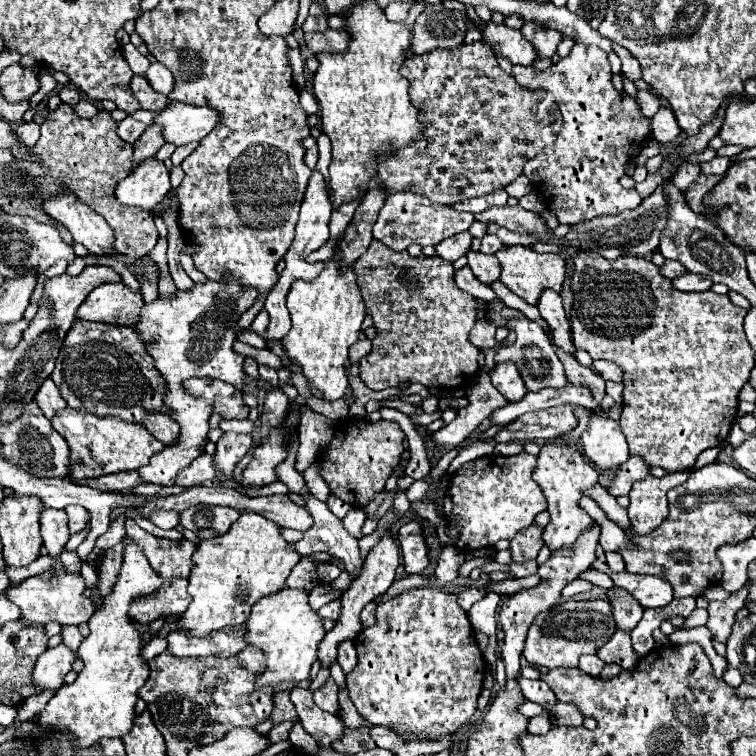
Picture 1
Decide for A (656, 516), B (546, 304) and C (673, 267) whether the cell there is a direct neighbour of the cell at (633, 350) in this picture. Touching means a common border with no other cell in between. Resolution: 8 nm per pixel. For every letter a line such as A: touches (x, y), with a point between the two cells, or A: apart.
A: touches (679, 470)
B: touches (570, 334)
C: touches (661, 274)

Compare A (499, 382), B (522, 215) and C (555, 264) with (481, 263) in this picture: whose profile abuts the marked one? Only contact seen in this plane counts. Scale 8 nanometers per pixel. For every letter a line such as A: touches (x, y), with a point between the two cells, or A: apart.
A: apart
B: apart
C: touches (499, 264)

